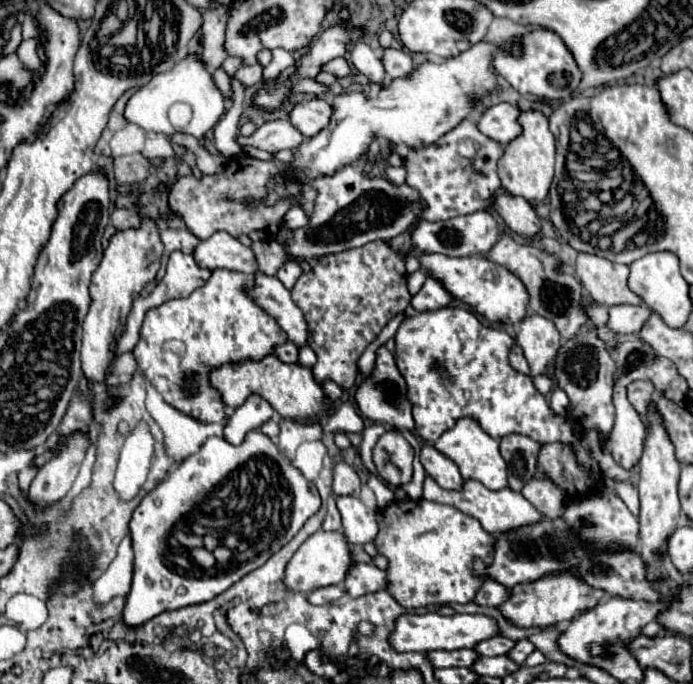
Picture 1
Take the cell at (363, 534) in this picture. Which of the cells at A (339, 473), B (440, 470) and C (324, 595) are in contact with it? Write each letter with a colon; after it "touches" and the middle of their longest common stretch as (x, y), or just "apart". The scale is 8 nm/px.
A: touches (348, 495)
B: apart
C: apart

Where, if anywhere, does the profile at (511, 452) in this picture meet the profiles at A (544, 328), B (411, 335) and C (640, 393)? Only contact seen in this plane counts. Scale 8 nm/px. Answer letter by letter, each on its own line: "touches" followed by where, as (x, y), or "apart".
A: apart
B: touches (524, 435)
C: apart

